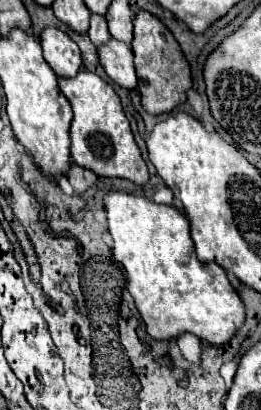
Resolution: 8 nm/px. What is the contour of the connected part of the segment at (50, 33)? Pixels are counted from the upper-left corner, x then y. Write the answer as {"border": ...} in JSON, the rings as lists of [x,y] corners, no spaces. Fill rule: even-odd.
{"border":[[[45,27],[41,33],[43,57],[59,77],[75,77],[81,69],[81,51],[77,43],[57,27]]]}

